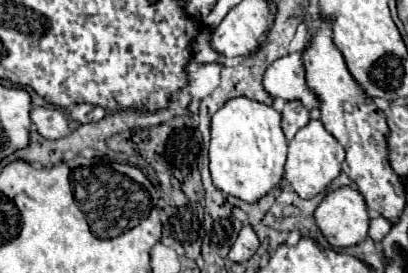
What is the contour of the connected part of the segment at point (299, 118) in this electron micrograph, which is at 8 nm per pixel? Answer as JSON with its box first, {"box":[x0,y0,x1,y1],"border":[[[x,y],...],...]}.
{"box":[281,100,309,140],"border":[[[299,100],[287,102],[283,110],[283,122],[281,122],[287,140],[291,140],[297,134],[297,130],[303,128],[307,122],[309,122],[309,110]]]}

